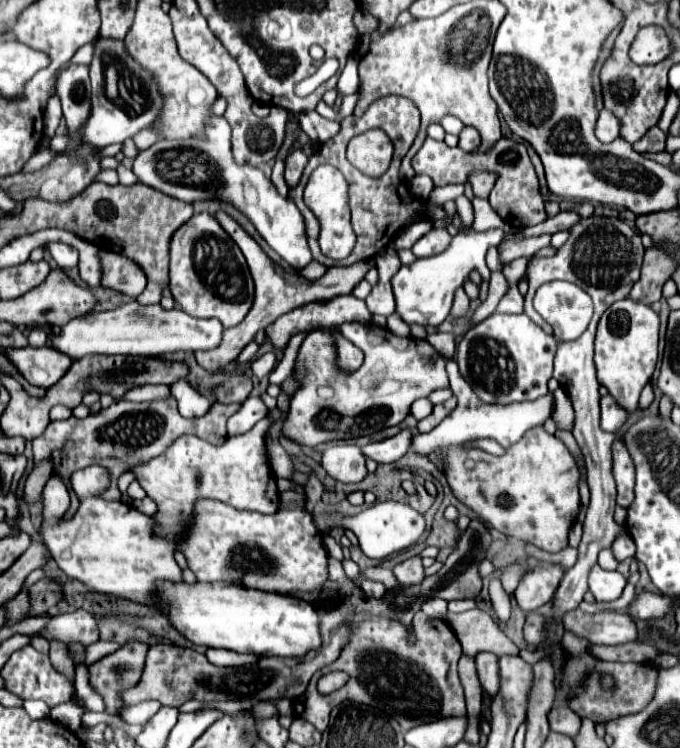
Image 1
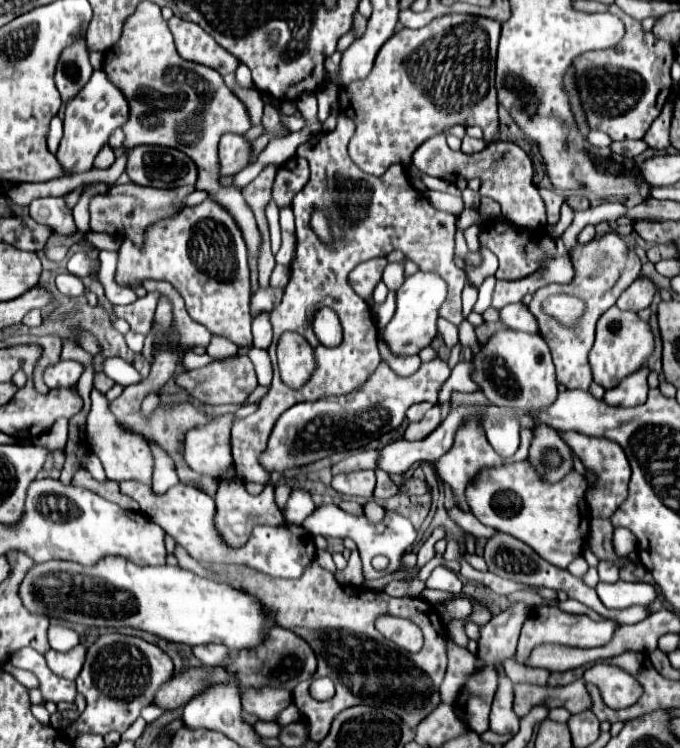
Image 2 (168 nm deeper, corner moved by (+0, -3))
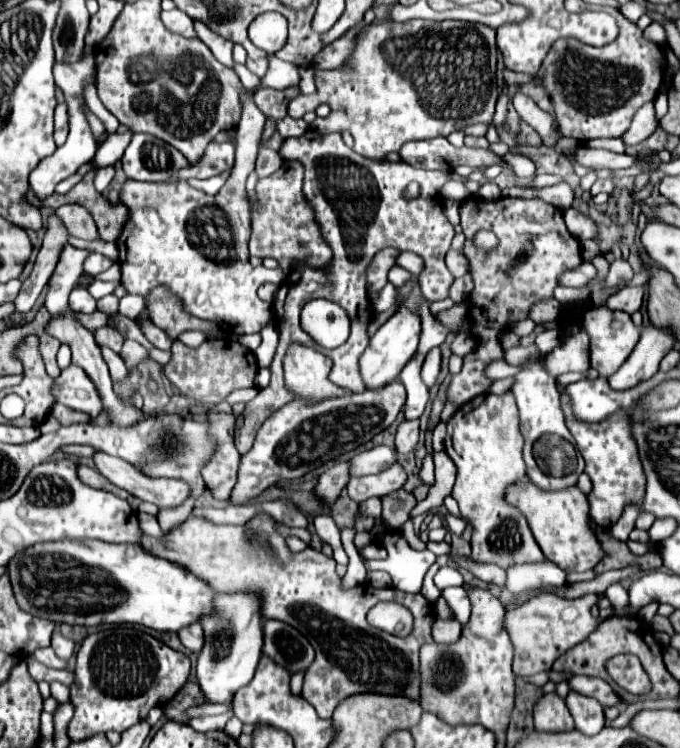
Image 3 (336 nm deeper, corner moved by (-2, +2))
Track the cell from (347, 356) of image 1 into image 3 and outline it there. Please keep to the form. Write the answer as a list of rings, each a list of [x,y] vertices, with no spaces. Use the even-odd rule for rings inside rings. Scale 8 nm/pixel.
[[[306,131],[300,137],[290,137],[282,143],[280,155],[284,159],[298,159],[304,165],[304,195],[312,205],[314,221],[320,225],[322,239],[332,249],[332,259],[326,267],[300,265],[290,281],[284,281],[274,297],[274,317],[276,327],[280,331],[280,343],[277,345],[274,361],[270,365],[272,379],[268,389],[260,389],[258,395],[246,403],[242,415],[236,417],[236,449],[240,455],[248,453],[258,429],[262,423],[280,407],[290,403],[296,395],[286,389],[282,377],[282,357],[284,349],[288,349],[292,339],[302,343],[310,343],[308,335],[300,327],[300,311],[302,307],[316,298],[338,301],[350,315],[352,333],[348,341],[335,349],[320,349],[326,357],[332,359],[330,381],[338,387],[346,387],[352,393],[362,393],[366,385],[362,385],[362,375],[358,373],[358,361],[364,353],[370,337],[368,325],[372,321],[372,305],[366,291],[366,267],[372,257],[386,247],[394,249],[410,249],[424,259],[424,269],[420,273],[420,289],[428,303],[450,297],[450,287],[454,283],[454,275],[448,271],[444,263],[444,255],[450,249],[450,241],[454,237],[454,227],[446,219],[438,191],[448,181],[446,171],[424,171],[406,165],[404,161],[370,161],[358,153],[354,153],[344,141],[340,133],[320,135],[318,131]],[[410,181],[420,181],[420,197],[408,201],[404,191]],[[312,281],[322,287],[312,287]]]

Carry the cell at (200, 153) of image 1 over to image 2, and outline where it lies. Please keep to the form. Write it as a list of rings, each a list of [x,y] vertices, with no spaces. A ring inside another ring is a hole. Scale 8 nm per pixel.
[[[136,146],[128,152],[126,174],[134,184],[176,188],[196,184],[196,164],[180,150],[166,146]]]

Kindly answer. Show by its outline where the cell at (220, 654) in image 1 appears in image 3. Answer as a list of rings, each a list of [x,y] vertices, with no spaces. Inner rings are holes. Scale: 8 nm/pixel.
[[[190,625],[182,631],[178,631],[178,637],[182,641],[182,645],[194,653],[200,653],[202,651],[202,645],[204,645],[204,629],[202,625]]]

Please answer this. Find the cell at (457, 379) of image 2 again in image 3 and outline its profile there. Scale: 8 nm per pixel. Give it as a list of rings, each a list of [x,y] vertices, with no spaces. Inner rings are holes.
[[[504,357],[498,359],[498,361],[492,361],[492,363],[484,369],[484,375],[486,375],[488,379],[492,379],[492,381],[496,381],[496,379],[506,379],[506,377],[512,377],[512,375],[516,375],[516,373],[518,373],[518,367],[508,365]]]

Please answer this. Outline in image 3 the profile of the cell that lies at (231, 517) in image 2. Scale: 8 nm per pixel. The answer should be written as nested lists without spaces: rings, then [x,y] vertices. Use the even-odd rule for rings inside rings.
[[[264,511],[256,513],[246,525],[216,525],[204,517],[188,517],[188,521],[184,521],[178,529],[166,533],[162,539],[144,535],[142,545],[146,551],[152,551],[154,555],[170,559],[182,565],[184,569],[192,571],[218,593],[254,593],[262,597],[260,613],[264,619],[284,621],[292,625],[294,629],[298,629],[316,651],[316,659],[304,675],[302,697],[316,709],[320,719],[330,719],[338,703],[356,693],[386,693],[386,695],[400,695],[400,697],[410,697],[414,701],[420,701],[418,651],[424,643],[434,641],[432,639],[434,615],[430,613],[430,609],[434,607],[432,603],[424,599],[424,595],[404,593],[394,587],[378,589],[378,587],[372,587],[370,583],[360,583],[352,589],[344,589],[342,579],[336,573],[336,561],[332,557],[326,557],[322,551],[314,551],[312,547],[296,555],[290,553],[284,543],[284,537],[276,531],[274,517]],[[246,531],[252,531],[252,537],[246,537]],[[378,601],[396,601],[408,607],[414,615],[414,631],[408,637],[400,639],[386,631],[372,627],[366,621],[366,613]]]

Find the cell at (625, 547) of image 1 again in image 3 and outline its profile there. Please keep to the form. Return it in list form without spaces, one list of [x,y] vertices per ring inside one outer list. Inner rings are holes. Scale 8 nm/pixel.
[[[612,583],[608,589],[606,589],[606,597],[610,599],[612,607],[614,609],[622,609],[628,605],[628,593],[626,589],[622,587],[622,583]]]

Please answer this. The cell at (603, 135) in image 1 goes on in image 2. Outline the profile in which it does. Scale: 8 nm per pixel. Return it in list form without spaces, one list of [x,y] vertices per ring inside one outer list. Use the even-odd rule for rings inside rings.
[[[590,130],[590,134],[588,134],[588,142],[592,144],[592,146],[598,146],[598,148],[606,148],[612,140],[610,140],[610,136],[608,134],[604,134],[604,132],[598,132],[598,130]]]

